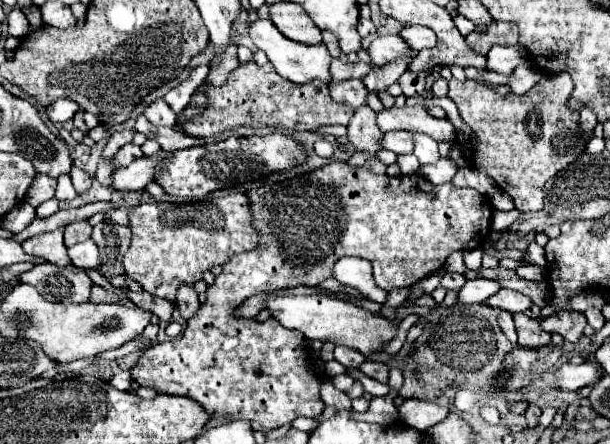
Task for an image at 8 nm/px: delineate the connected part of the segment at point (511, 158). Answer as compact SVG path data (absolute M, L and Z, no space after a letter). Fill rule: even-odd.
M555 73L555 75L541 75L541 81L527 93L527 95L499 95L491 87L487 87L481 81L449 81L449 97L459 109L461 119L477 133L479 145L471 151L471 165L479 169L481 173L489 175L497 187L505 193L511 195L515 201L515 207L519 211L539 211L543 209L543 187L545 183L563 167L573 163L583 155L585 149L585 139L579 131L579 115L575 115L567 107L567 99L573 91L573 81L571 75L567 73Z

